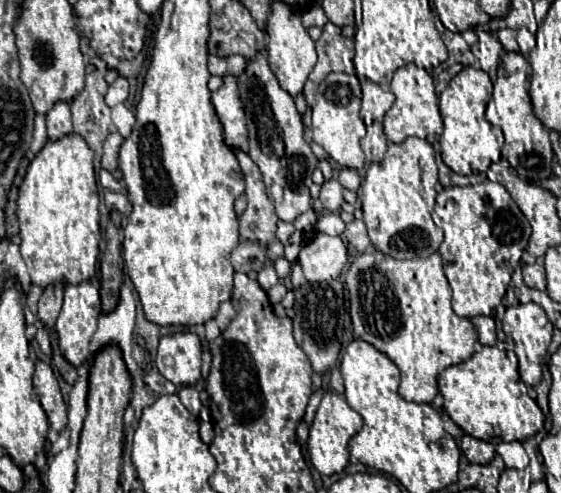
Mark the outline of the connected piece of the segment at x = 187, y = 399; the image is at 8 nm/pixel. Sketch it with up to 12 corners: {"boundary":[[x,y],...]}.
{"boundary":[[192,386],[178,390],[178,398],[194,416],[200,404],[198,390]]}

